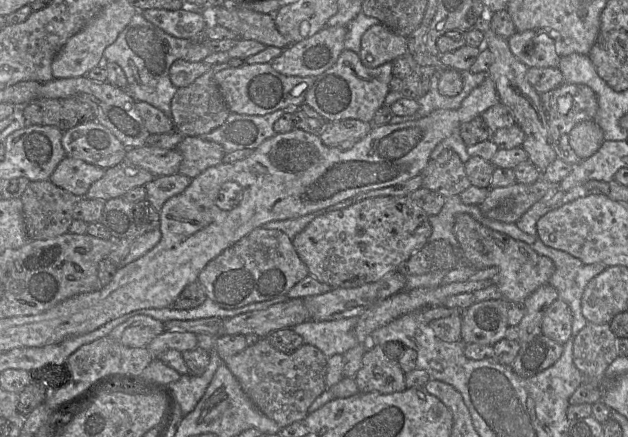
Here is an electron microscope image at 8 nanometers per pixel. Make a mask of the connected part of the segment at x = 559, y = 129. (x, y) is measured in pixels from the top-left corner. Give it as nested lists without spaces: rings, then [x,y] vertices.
[[[563,82],[556,88],[540,94],[540,100],[546,116],[549,144],[554,149],[557,159],[573,166],[582,162],[582,159],[569,145],[569,133],[572,128],[587,120],[594,120],[598,111],[598,100],[595,92],[584,84]]]

